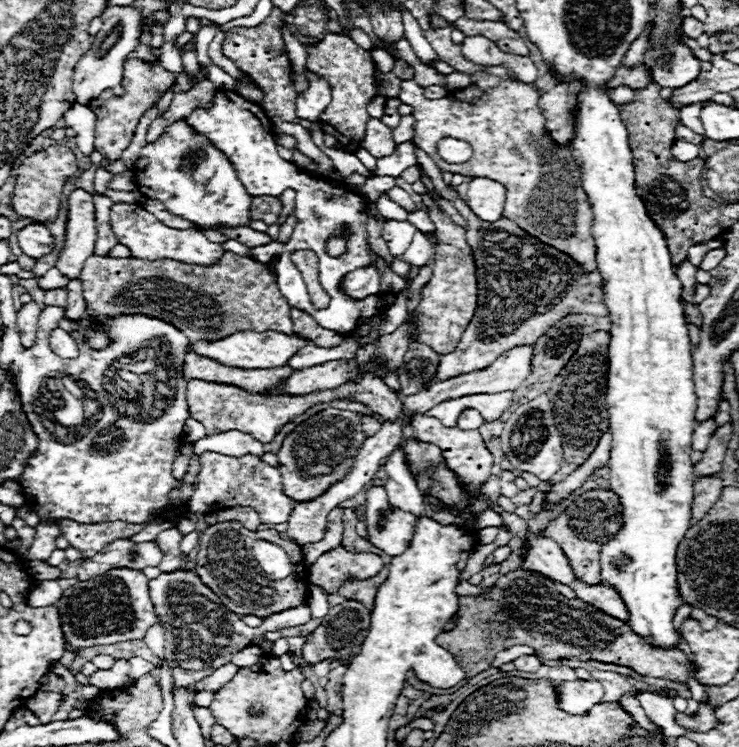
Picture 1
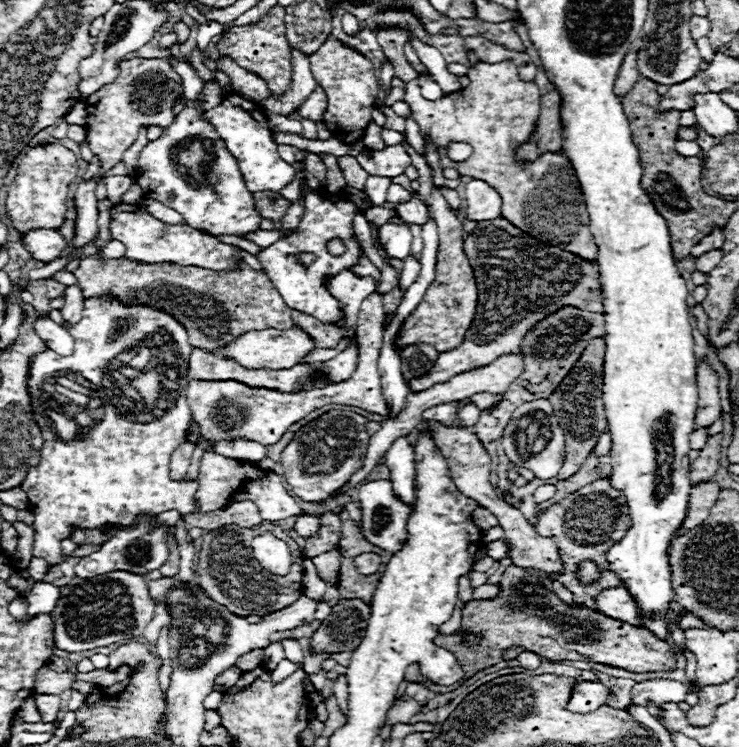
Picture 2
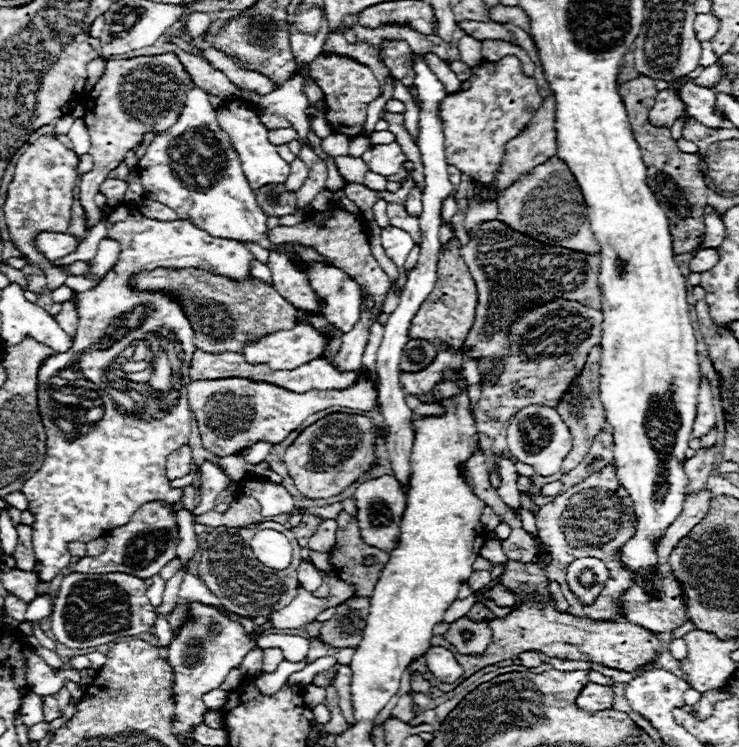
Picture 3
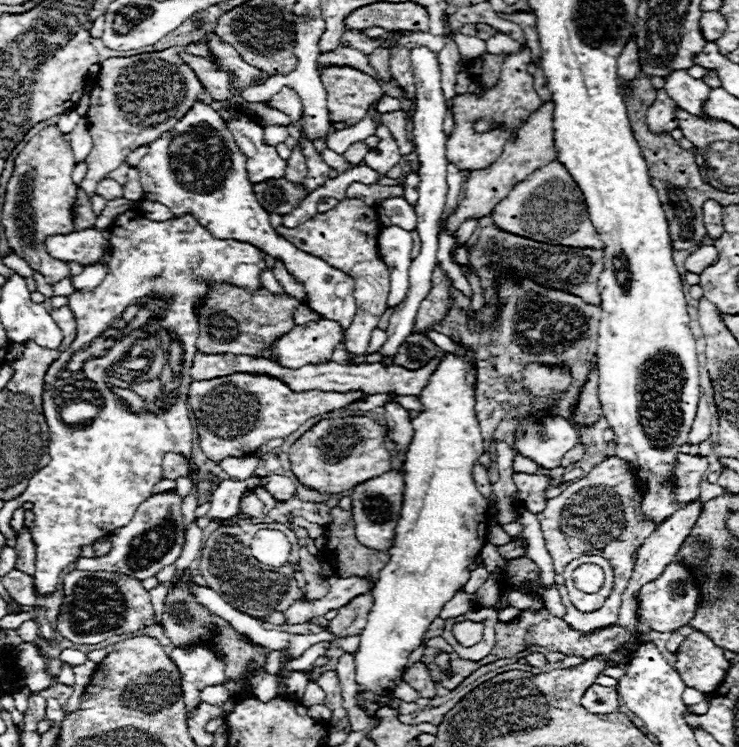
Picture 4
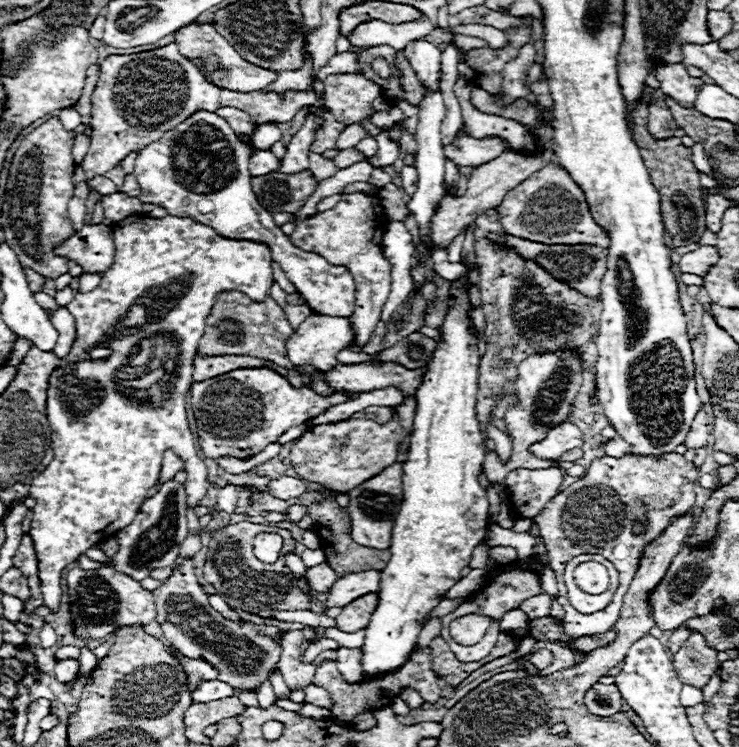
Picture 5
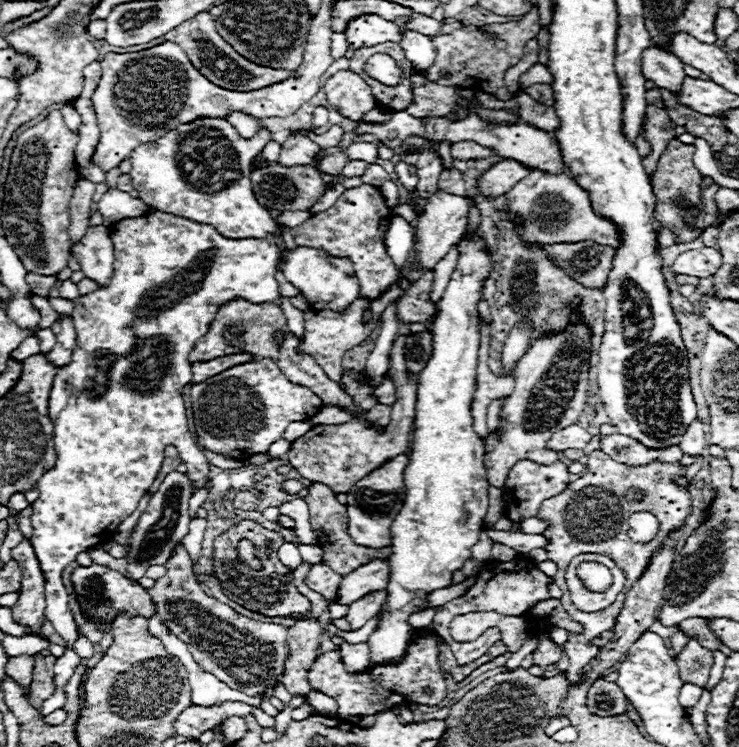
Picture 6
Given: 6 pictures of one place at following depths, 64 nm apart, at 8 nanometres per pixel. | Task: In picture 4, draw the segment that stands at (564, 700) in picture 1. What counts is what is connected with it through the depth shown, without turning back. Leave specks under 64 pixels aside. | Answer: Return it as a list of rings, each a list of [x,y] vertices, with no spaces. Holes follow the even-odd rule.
[[[592,684],[584,696],[582,696],[582,706],[588,708],[592,714],[610,714],[618,710],[618,690],[616,686],[600,686]]]

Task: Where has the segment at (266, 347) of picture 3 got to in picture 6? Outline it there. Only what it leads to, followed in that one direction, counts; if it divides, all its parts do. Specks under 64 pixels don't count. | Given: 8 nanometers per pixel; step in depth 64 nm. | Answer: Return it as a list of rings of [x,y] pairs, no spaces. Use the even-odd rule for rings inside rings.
[[[394,282],[386,292],[382,292],[376,300],[366,300],[362,296],[358,296],[354,300],[354,304],[350,304],[344,312],[334,312],[334,310],[320,310],[320,312],[306,312],[306,324],[304,324],[304,342],[300,342],[300,350],[314,356],[314,360],[322,366],[322,370],[326,372],[326,376],[330,376],[330,380],[334,380],[336,384],[340,384],[342,390],[346,390],[346,384],[342,382],[342,354],[354,346],[358,346],[360,342],[364,342],[376,328],[380,322],[380,314],[396,300],[400,300],[404,296],[404,292],[400,290],[398,282]],[[370,310],[372,312],[372,320],[364,322],[364,312]]]

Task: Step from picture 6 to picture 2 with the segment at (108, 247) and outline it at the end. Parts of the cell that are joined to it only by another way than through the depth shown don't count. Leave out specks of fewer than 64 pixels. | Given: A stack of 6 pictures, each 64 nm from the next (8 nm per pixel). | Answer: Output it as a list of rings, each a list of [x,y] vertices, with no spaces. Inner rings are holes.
[[[46,228],[28,232],[22,238],[22,244],[32,254],[32,258],[42,260],[42,262],[50,262],[52,258],[58,258],[68,248],[68,242],[64,240],[60,232],[46,230]]]

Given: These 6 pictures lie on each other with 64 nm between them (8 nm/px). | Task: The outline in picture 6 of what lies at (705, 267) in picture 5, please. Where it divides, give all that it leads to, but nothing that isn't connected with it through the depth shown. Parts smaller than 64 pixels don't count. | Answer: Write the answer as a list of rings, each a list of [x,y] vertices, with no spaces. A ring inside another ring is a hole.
[[[704,246],[700,250],[690,250],[690,252],[680,254],[674,260],[672,270],[674,270],[674,274],[688,274],[688,276],[698,276],[698,278],[708,278],[720,266],[722,266],[720,252],[714,250],[714,248]]]

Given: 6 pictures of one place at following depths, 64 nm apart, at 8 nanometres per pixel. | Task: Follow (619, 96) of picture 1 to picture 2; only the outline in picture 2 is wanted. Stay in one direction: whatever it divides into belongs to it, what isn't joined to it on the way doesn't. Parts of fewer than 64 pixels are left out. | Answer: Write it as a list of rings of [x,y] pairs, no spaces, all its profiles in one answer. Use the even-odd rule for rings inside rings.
[[[628,52],[624,56],[622,68],[618,72],[618,80],[616,80],[614,92],[618,92],[618,96],[624,96],[634,86],[634,82],[638,82],[640,78],[642,78],[642,74],[636,68],[636,52]]]

